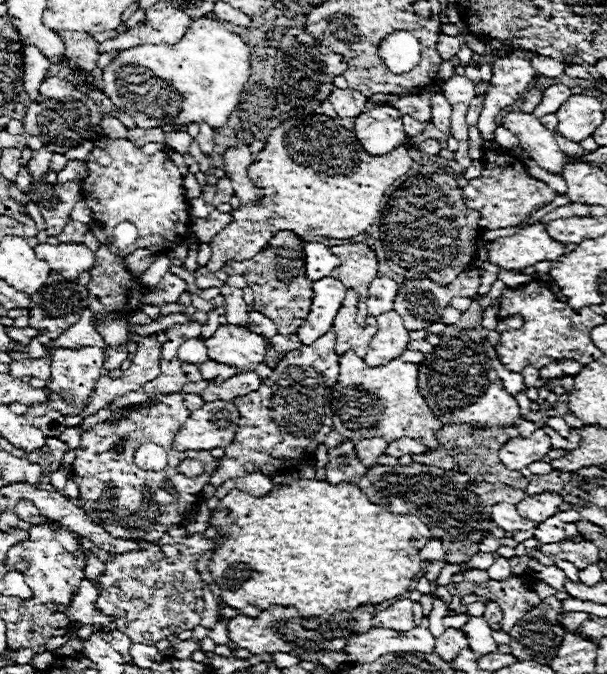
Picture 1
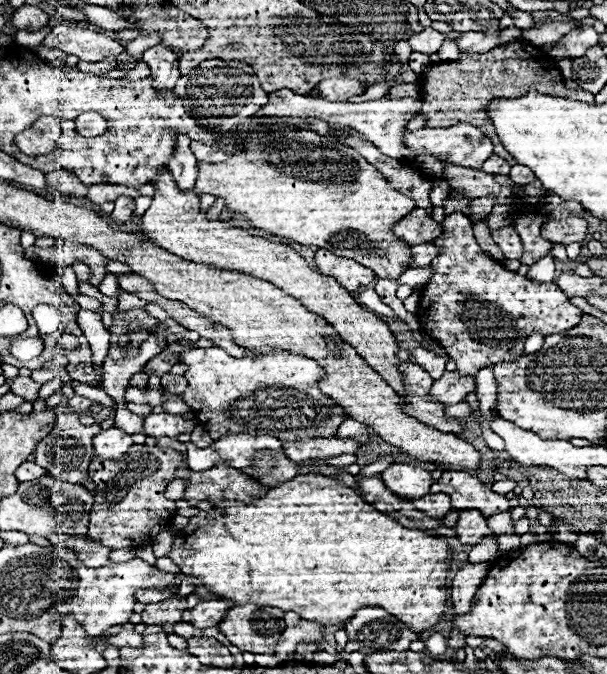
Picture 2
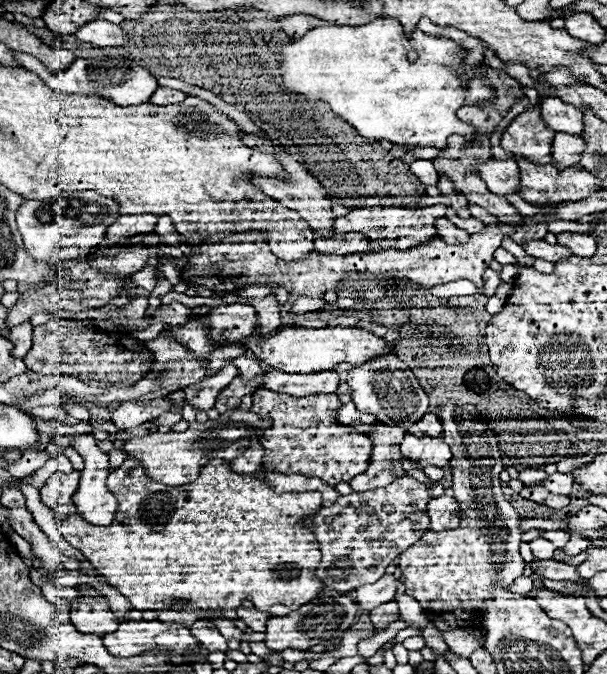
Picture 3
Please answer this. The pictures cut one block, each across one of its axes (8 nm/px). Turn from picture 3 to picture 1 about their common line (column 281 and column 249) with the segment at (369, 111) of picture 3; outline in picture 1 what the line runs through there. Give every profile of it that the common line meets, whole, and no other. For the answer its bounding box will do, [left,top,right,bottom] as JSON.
[100,18,248,128]

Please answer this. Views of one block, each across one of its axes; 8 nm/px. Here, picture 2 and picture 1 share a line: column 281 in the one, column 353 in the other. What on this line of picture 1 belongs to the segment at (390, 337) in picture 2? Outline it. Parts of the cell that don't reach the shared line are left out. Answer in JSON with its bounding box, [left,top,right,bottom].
[330,244,378,324]

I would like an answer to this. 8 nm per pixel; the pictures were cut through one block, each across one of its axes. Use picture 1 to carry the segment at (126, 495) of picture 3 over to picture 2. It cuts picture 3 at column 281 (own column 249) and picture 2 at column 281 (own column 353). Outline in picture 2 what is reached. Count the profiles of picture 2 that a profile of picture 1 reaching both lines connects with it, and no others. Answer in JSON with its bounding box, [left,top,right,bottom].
[166,474,452,632]

